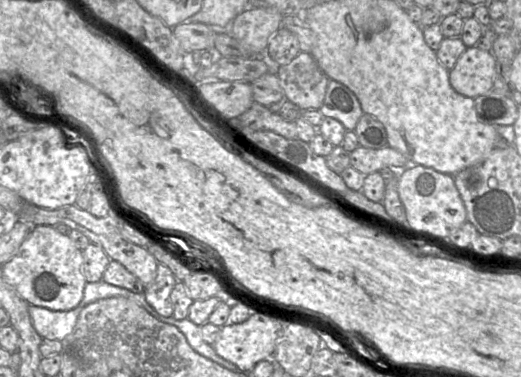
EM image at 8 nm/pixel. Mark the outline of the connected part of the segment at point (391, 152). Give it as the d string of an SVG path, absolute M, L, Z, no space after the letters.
M389 146L381 149L358 147L350 153L350 167L364 175L380 172L385 167L400 171L409 164L406 156Z

